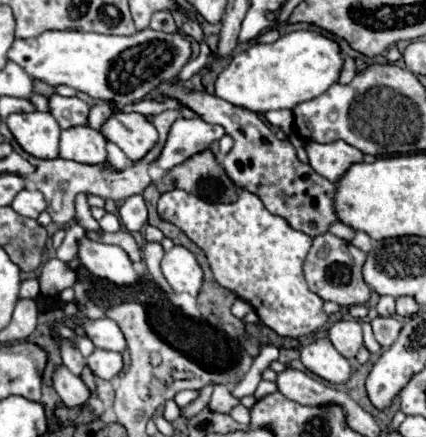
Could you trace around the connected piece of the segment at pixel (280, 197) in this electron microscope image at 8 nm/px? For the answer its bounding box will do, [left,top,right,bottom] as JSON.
[160,82,338,238]

